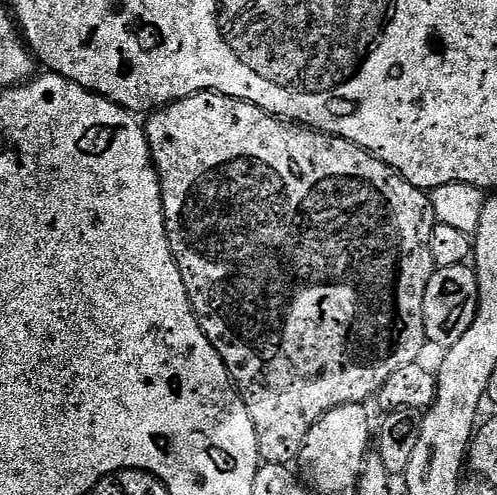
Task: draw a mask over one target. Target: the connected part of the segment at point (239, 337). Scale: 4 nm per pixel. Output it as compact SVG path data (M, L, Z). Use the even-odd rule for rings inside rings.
M194 93L191 97L172 101L153 110L146 119L146 142L162 188L162 206L170 250L180 267L180 275L184 279L190 305L198 317L198 325L212 347L216 347L222 356L222 362L230 371L230 380L248 407L248 415L256 427L259 458L268 465L289 466L297 462L298 452L304 447L308 431L312 431L315 423L328 410L365 402L365 397L373 398L388 375L392 375L392 371L400 371L400 367L417 362L421 358L418 356L422 348L427 348L422 291L436 268L430 250L430 233L436 222L429 192L408 183L408 179L378 160L374 154L351 141L345 141L343 137L336 137L333 133L319 133L316 129L307 129L297 123L279 119L252 103L223 93ZM401 257L415 257L418 269L402 269L398 262ZM401 337L406 337L410 344L403 353L401 347L394 342Z

